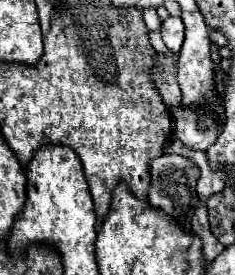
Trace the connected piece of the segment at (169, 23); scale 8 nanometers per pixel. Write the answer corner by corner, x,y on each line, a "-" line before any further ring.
167,17
161,25
161,37
167,49
171,51
179,51
181,43
183,43
183,21
179,17

